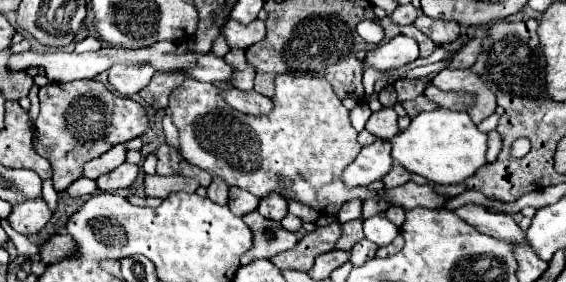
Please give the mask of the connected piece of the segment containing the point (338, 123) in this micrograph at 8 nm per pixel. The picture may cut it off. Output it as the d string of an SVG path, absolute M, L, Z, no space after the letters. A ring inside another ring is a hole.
M288 74L276 76L275 85L274 108L270 114L250 116L230 108L218 94L218 88L210 82L198 82L192 78L184 80L172 92L168 106L170 118L180 134L182 156L190 164L222 178L228 186L244 188L258 198L276 192L288 200L308 204L326 214L338 214L342 204L352 198L368 200L376 196L386 196L394 206L400 204L406 210L416 206L444 208L448 196L434 192L430 184L418 186L414 182L406 182L398 188L382 192L344 186L340 180L342 170L362 148L356 140L358 132L348 120L350 112L332 92L328 80ZM282 178L288 178L292 184L282 186Z

